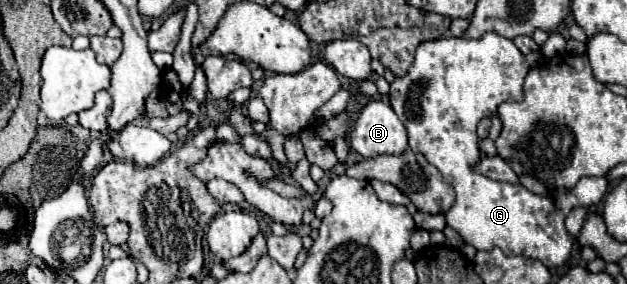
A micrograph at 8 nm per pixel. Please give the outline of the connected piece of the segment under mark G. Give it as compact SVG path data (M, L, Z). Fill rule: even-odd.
M494 32L484 34L480 40L466 40L466 38L430 40L418 46L410 70L404 76L398 76L390 84L390 104L408 130L410 148L414 152L422 152L424 158L440 170L444 180L452 184L456 192L456 202L446 212L446 220L448 220L448 226L454 228L464 238L466 244L474 246L476 250L486 250L486 252L490 252L492 248L500 248L506 256L522 254L526 258L536 258L546 266L560 266L566 262L570 248L572 248L572 236L568 236L564 228L564 218L576 206L598 204L608 192L610 180L606 176L582 178L566 194L553 190L553 192L548 191L544 196L538 196L526 190L522 184L514 186L514 184L498 182L498 180L492 180L474 172L474 166L480 162L478 136L476 136L478 122L484 116L496 114L496 108L502 102L522 102L524 98L522 86L524 86L524 78L528 70L530 66L526 58L522 56L522 52L514 46L514 42Z

